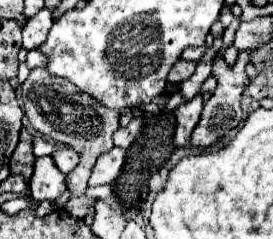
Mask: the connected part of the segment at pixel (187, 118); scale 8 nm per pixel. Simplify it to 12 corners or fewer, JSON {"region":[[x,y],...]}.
{"region":[[202,96],[176,108],[174,144],[186,146],[202,112]]}

